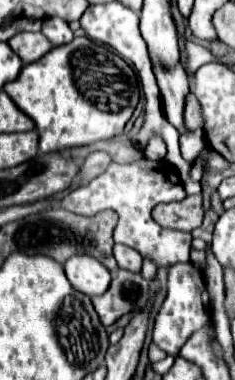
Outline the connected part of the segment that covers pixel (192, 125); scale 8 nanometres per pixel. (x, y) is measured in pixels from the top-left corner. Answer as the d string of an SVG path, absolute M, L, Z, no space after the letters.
M187 94L185 112L183 112L183 122L185 122L187 132L193 132L193 130L203 127L203 120L201 120L201 114L199 114L199 102L195 100L193 94Z

